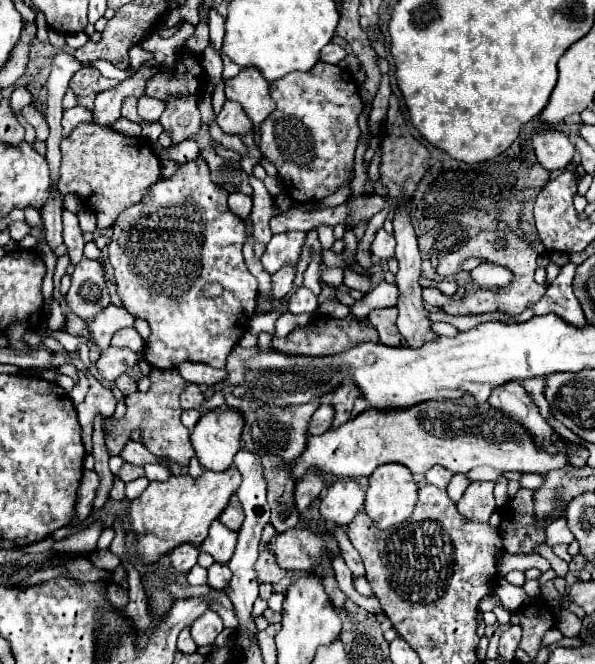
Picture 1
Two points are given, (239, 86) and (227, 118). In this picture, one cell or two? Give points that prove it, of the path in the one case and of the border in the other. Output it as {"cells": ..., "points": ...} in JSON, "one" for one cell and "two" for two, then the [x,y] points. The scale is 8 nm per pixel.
{"cells":"two","points":[[226,99],[241,104],[243,110],[245,110],[247,116],[249,116],[249,118],[252,120],[252,123],[256,127]]}

